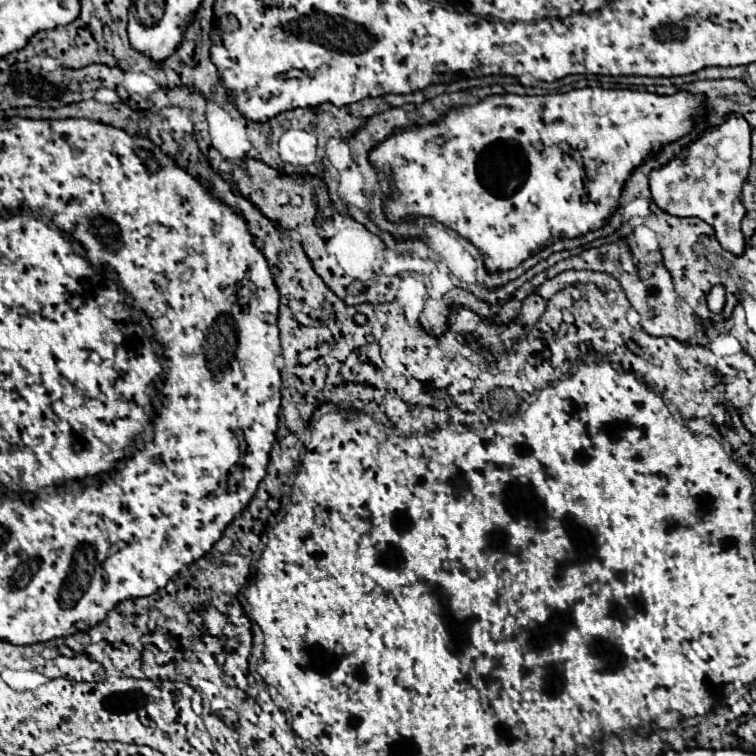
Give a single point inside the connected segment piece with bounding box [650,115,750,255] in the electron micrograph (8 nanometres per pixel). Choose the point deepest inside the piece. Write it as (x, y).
(707, 185)

